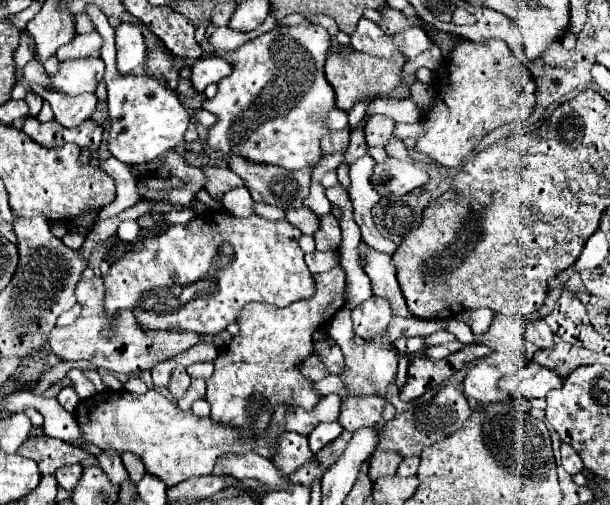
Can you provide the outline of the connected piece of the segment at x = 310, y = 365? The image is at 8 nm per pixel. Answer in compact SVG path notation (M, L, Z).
M312 355L310 359L306 359L306 361L300 365L300 373L302 373L306 379L310 379L310 381L320 381L320 379L324 379L324 377L328 375L328 373L324 371L318 355Z

